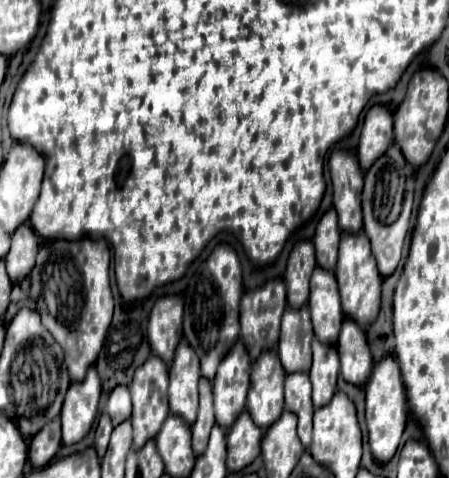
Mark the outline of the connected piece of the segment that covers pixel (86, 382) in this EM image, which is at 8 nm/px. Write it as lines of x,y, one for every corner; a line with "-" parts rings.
90,366
86,378
82,382
72,382
64,398
60,412
64,444
74,444
88,434
98,412
98,400
100,400
100,378
96,374
96,368

